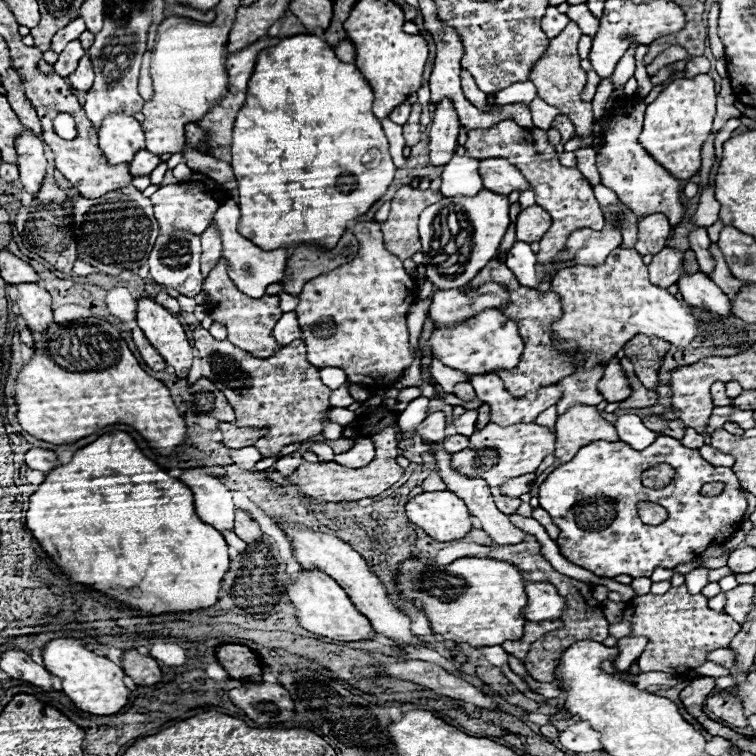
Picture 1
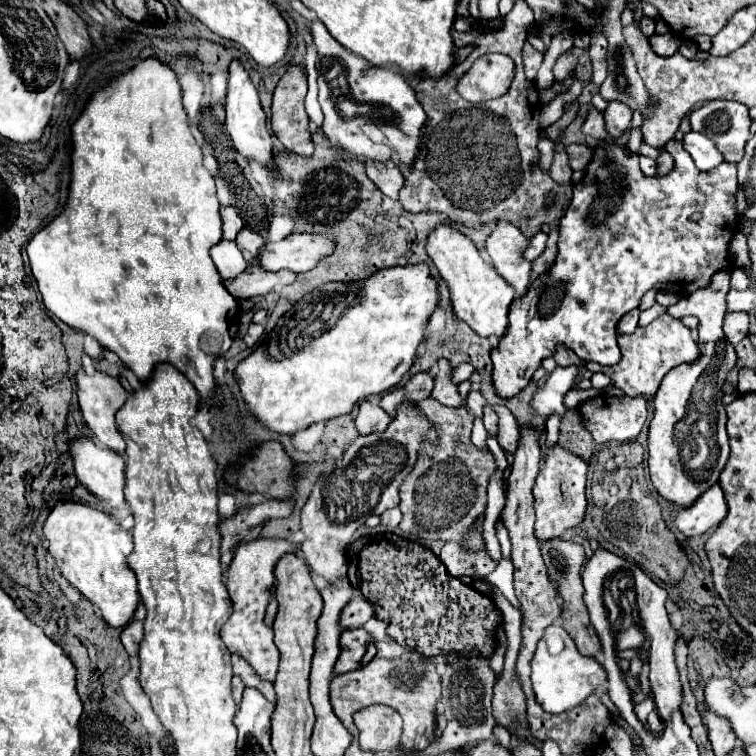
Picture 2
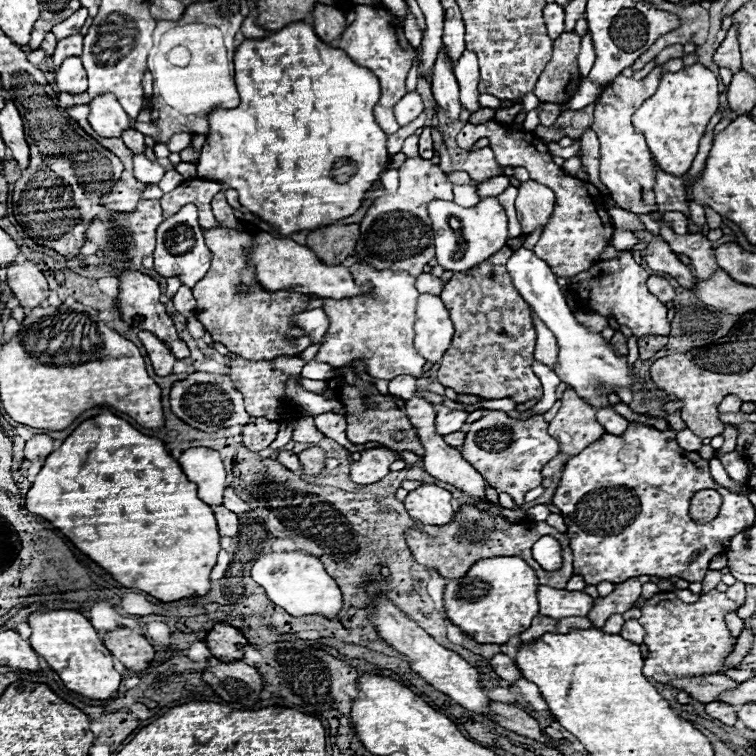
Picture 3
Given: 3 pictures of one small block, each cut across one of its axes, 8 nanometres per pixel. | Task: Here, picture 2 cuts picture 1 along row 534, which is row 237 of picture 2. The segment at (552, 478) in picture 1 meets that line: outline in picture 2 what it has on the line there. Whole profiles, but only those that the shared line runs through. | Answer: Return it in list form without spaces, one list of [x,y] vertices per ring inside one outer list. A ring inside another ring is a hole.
[[[612,138],[604,140],[604,142],[598,142],[598,146],[594,148],[594,158],[592,162],[588,164],[586,168],[586,176],[574,184],[574,198],[572,198],[572,204],[568,206],[564,218],[560,220],[560,238],[558,238],[558,256],[556,256],[556,262],[554,266],[550,268],[550,272],[546,272],[544,276],[536,278],[532,282],[532,288],[526,292],[526,296],[518,298],[512,302],[510,306],[510,326],[508,326],[508,332],[506,336],[500,338],[500,344],[496,350],[492,350],[492,362],[494,362],[494,370],[492,370],[492,386],[496,390],[496,396],[500,398],[512,398],[516,396],[532,378],[532,374],[540,368],[542,360],[552,356],[556,352],[556,346],[558,344],[564,344],[568,348],[572,348],[576,352],[576,356],[584,362],[598,362],[598,364],[604,364],[604,366],[612,366],[620,360],[620,348],[618,348],[618,342],[616,342],[616,324],[618,320],[638,308],[640,304],[640,298],[644,296],[644,292],[648,292],[650,288],[658,288],[658,290],[668,290],[668,292],[676,292],[678,296],[688,296],[690,292],[696,292],[704,286],[710,284],[710,278],[716,270],[720,268],[726,268],[730,266],[730,258],[728,258],[728,242],[730,238],[734,236],[734,232],[738,230],[738,214],[736,214],[736,190],[738,190],[738,180],[736,180],[736,164],[730,164],[730,162],[722,162],[718,168],[714,170],[708,170],[708,172],[702,172],[698,170],[694,164],[692,164],[692,158],[685,151],[682,141],[671,139],[669,141],[669,153],[674,159],[680,159],[680,164],[674,164],[674,170],[666,176],[644,176],[640,172],[640,166],[638,166],[638,158],[632,156],[626,148],[622,146],[614,146]]]

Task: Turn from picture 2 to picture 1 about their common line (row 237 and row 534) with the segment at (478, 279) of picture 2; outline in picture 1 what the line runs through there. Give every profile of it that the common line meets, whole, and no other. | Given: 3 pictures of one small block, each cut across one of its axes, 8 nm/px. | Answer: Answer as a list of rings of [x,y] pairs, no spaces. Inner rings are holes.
[[[448,490],[422,492],[408,500],[408,518],[438,542],[464,538],[470,528],[470,512],[466,504]]]

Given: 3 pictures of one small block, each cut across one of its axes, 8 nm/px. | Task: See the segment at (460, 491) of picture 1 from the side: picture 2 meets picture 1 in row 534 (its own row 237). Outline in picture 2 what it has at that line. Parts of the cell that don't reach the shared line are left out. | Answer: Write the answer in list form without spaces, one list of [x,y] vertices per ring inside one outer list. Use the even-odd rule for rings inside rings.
[[[498,222],[486,240],[486,252],[492,258],[496,272],[518,292],[518,296],[524,296],[532,284],[532,262],[522,256],[526,246],[528,238],[506,222]]]

